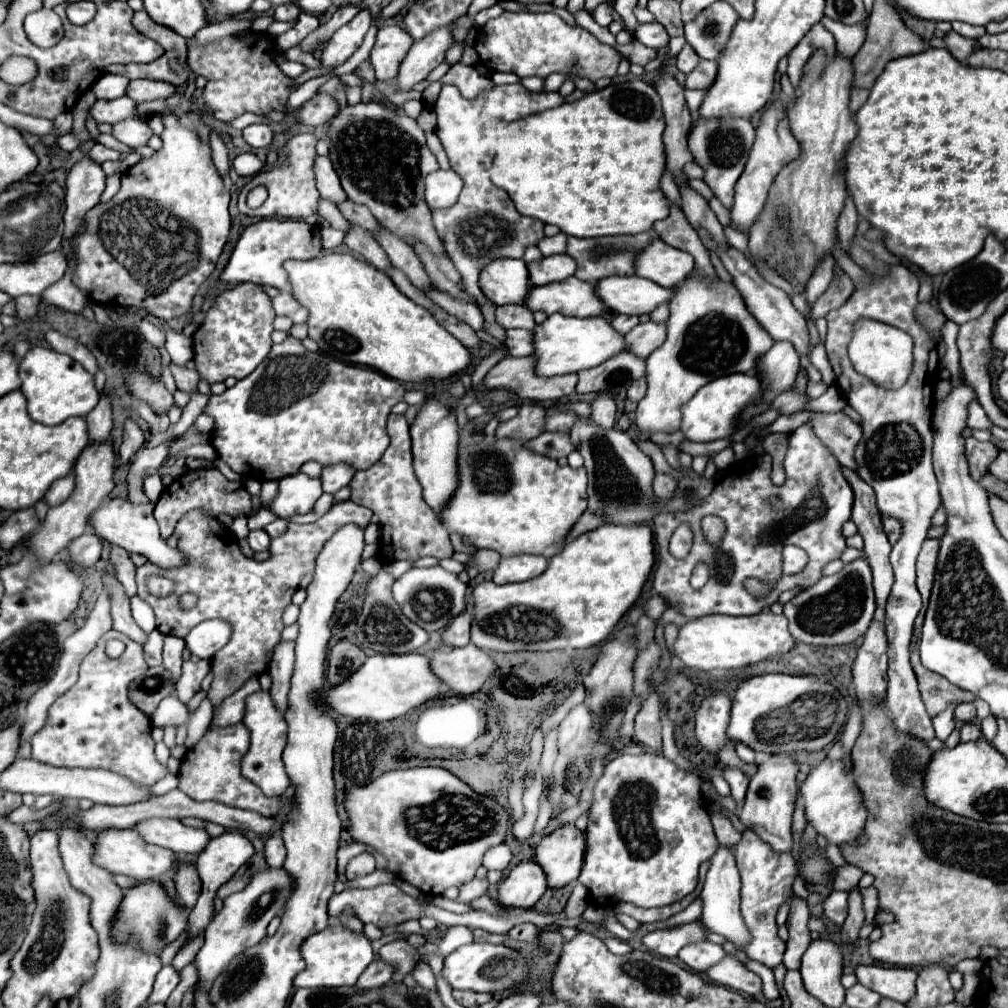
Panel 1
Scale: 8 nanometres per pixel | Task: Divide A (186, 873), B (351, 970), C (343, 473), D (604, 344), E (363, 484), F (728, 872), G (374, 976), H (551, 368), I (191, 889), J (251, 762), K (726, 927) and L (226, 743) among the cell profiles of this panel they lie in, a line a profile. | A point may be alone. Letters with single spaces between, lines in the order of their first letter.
A I
B
C
D H
E
F K
G
J
L

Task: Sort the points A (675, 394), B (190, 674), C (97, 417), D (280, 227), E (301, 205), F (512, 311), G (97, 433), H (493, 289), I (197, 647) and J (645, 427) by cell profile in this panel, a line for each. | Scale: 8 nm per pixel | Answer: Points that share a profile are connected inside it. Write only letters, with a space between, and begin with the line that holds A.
A J
B
C G
D
E
F
H
I

